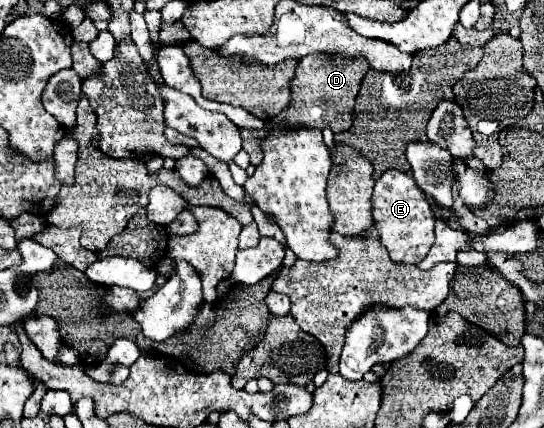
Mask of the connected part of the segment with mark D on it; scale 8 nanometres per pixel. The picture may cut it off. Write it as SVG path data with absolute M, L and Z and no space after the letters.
M315 53L299 59L297 73L291 81L291 103L271 121L277 125L287 121L293 127L311 127L311 129L329 127L333 133L347 131L353 125L355 97L367 71L369 63L365 57L345 57L345 55L329 57L325 53Z

